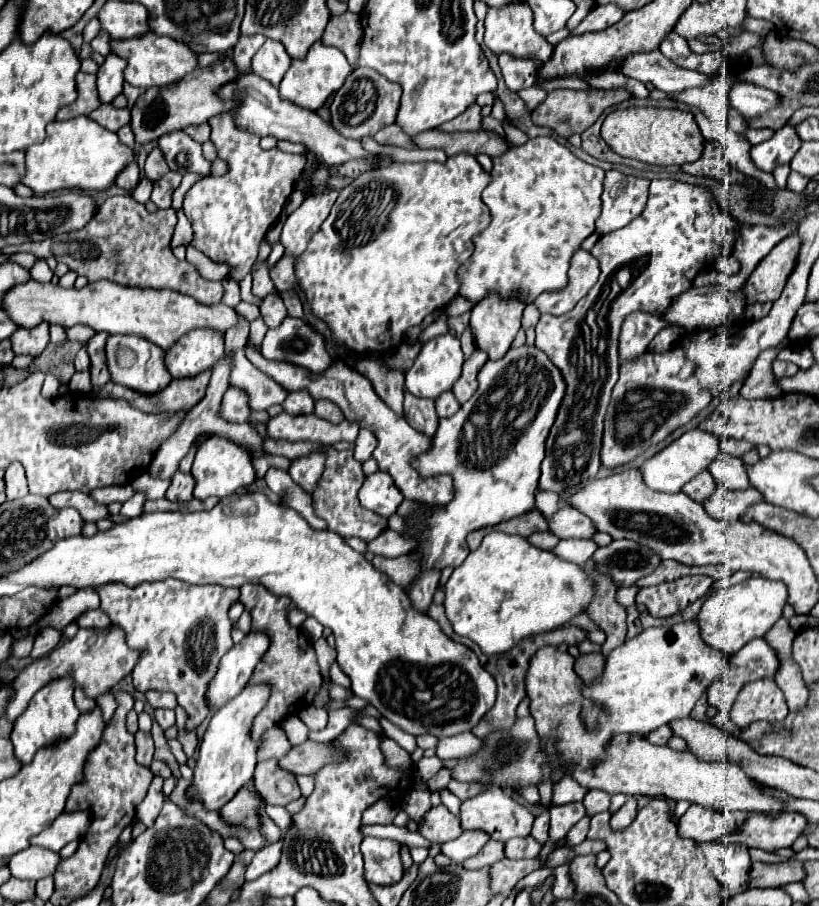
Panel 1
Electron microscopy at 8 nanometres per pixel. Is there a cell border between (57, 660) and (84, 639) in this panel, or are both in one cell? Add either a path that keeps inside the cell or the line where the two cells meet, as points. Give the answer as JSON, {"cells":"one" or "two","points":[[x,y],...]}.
{"cells":"one","points":[[69,650]]}

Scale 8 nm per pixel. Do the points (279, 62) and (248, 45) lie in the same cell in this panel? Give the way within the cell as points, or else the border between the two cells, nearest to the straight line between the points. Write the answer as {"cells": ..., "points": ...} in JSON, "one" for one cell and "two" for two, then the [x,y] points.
{"cells":"two","points":[[250,71],[253,56],[255,56],[257,50],[259,50],[259,48],[261,48],[261,46],[263,46],[263,44],[268,39]]}

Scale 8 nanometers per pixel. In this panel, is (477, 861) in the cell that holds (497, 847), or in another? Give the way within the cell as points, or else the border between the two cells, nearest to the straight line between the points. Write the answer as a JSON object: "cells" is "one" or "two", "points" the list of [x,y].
{"cells":"one","points":[[489,857]]}

